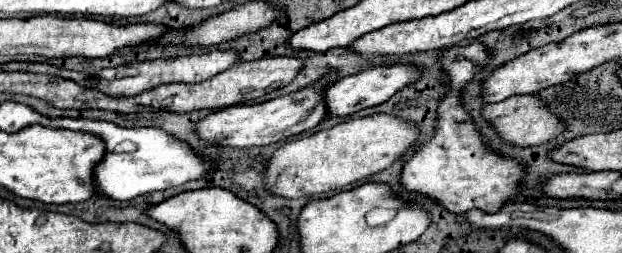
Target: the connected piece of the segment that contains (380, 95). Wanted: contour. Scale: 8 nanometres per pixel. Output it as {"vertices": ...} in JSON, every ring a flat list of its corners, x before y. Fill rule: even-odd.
{"vertices":[[395,64,395,66,375,66,375,68,369,68,365,72,359,72,355,76,347,76,347,78,341,78,337,80,335,84,327,86,325,92,323,92,323,102,327,106,327,112,329,116,349,116,349,114,355,114,363,108,369,108,369,106,377,106,385,100,389,100,397,90,413,84,417,78,421,76,421,70,415,68,415,66,403,66,403,64]]}

